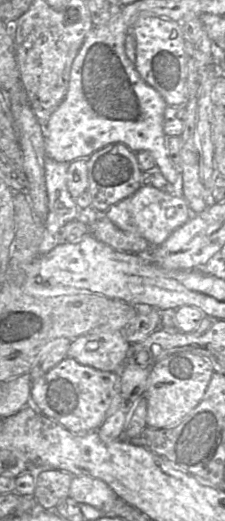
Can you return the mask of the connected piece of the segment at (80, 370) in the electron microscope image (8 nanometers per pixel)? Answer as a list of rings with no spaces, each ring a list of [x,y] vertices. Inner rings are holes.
[[[66,357],[42,377],[32,381],[30,403],[72,432],[98,430],[120,390],[119,372],[97,370]]]

